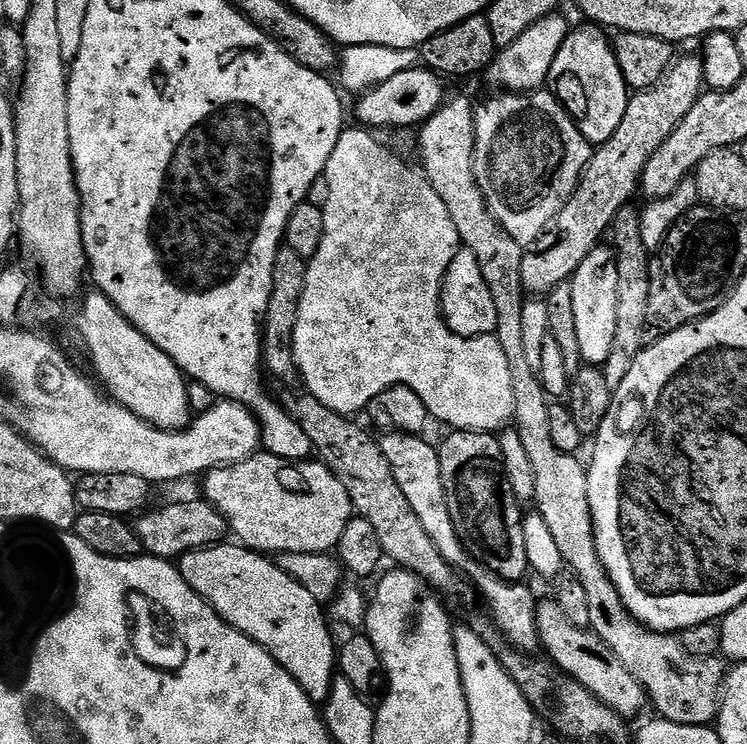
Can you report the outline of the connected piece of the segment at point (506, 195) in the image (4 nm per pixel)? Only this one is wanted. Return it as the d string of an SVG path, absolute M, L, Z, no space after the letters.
M537 90L527 94L500 94L497 100L488 100L484 104L484 109L479 109L478 123L476 126L476 167L478 169L478 183L484 192L484 201L488 203L488 213L495 218L500 227L514 242L521 246L532 246L536 239L547 230L553 227L554 221L559 217L560 211L566 206L566 202L574 194L574 190L580 185L580 179L584 177L584 172L588 169L588 164L592 160L594 151L593 145L589 144L586 137L578 130L578 126L572 121L572 115L564 109L564 105L556 99L555 95L548 90Z

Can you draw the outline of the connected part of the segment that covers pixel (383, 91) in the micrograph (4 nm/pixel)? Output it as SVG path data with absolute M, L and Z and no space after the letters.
M417 66L402 70L402 74L394 74L387 82L377 88L371 88L359 97L356 104L356 116L361 125L368 130L376 128L412 128L426 123L431 116L440 111L446 103L444 96L445 81L431 68Z

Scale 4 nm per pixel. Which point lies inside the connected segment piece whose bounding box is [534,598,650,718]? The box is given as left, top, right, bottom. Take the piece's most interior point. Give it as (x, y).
(582, 656)

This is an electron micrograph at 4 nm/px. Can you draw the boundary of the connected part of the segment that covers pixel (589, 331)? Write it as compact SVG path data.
M611 247L595 248L572 275L574 290L574 323L578 330L578 350L581 361L588 366L603 366L610 358L614 334L618 331L618 266Z

